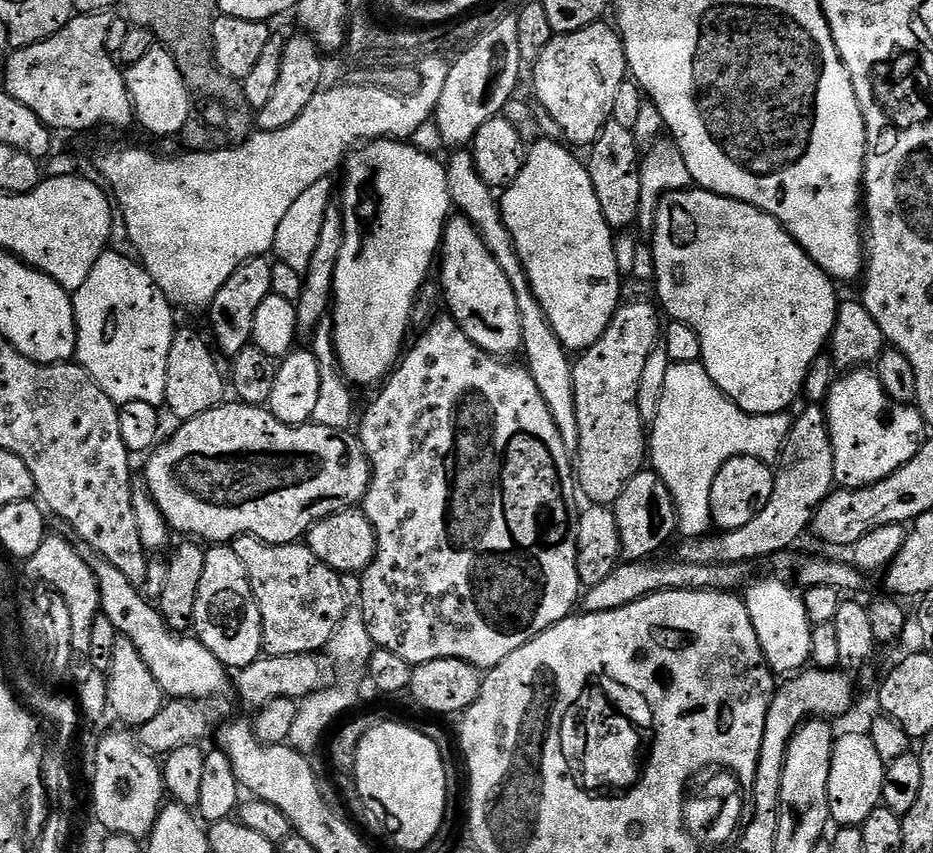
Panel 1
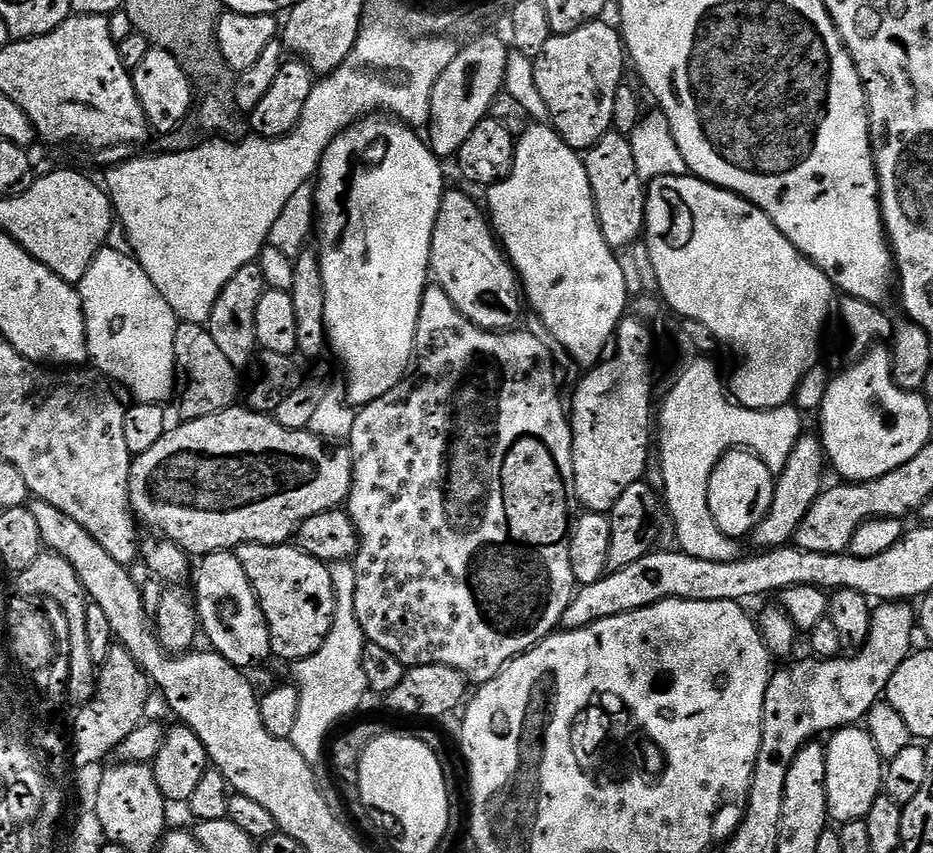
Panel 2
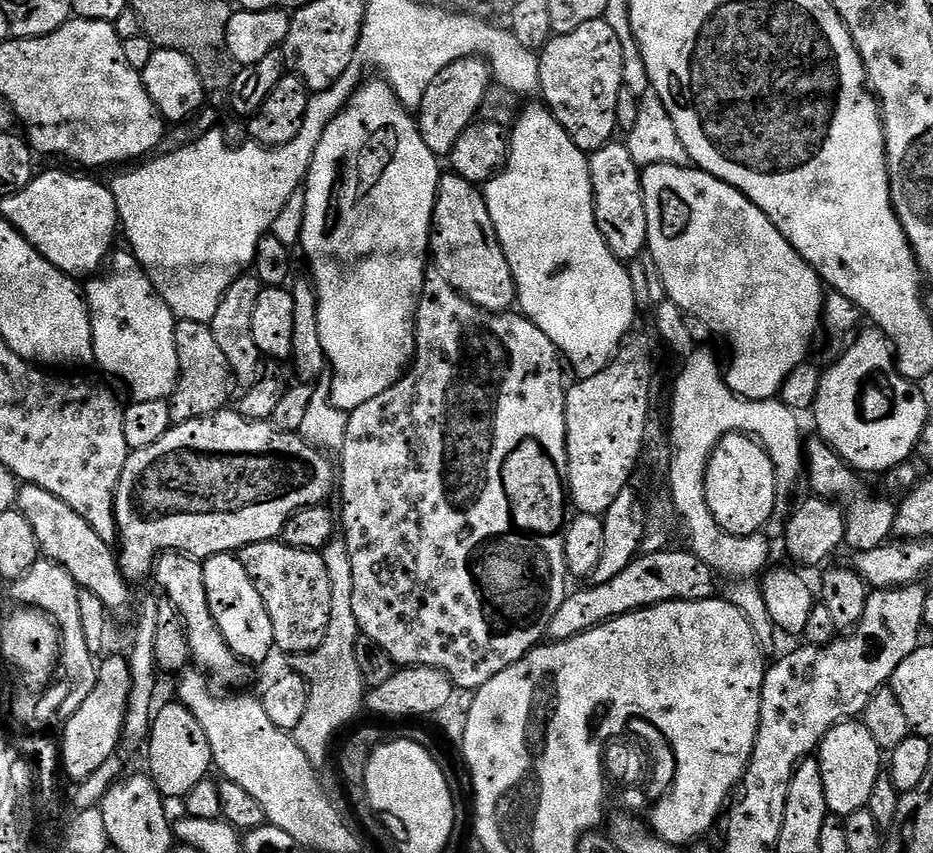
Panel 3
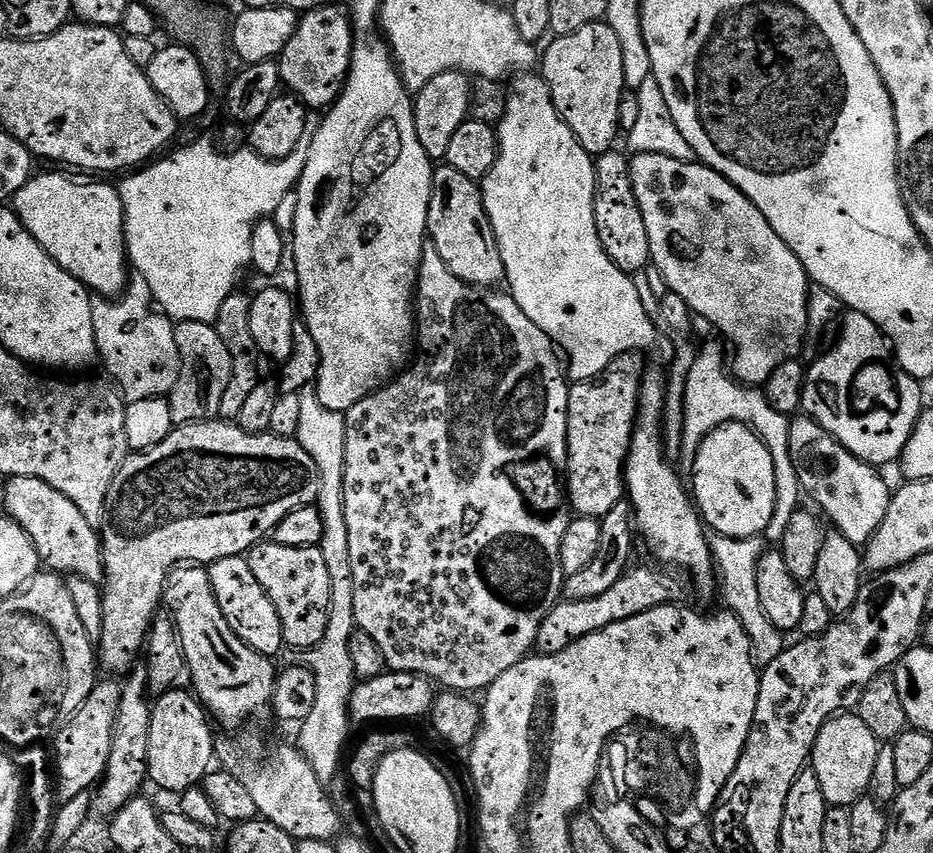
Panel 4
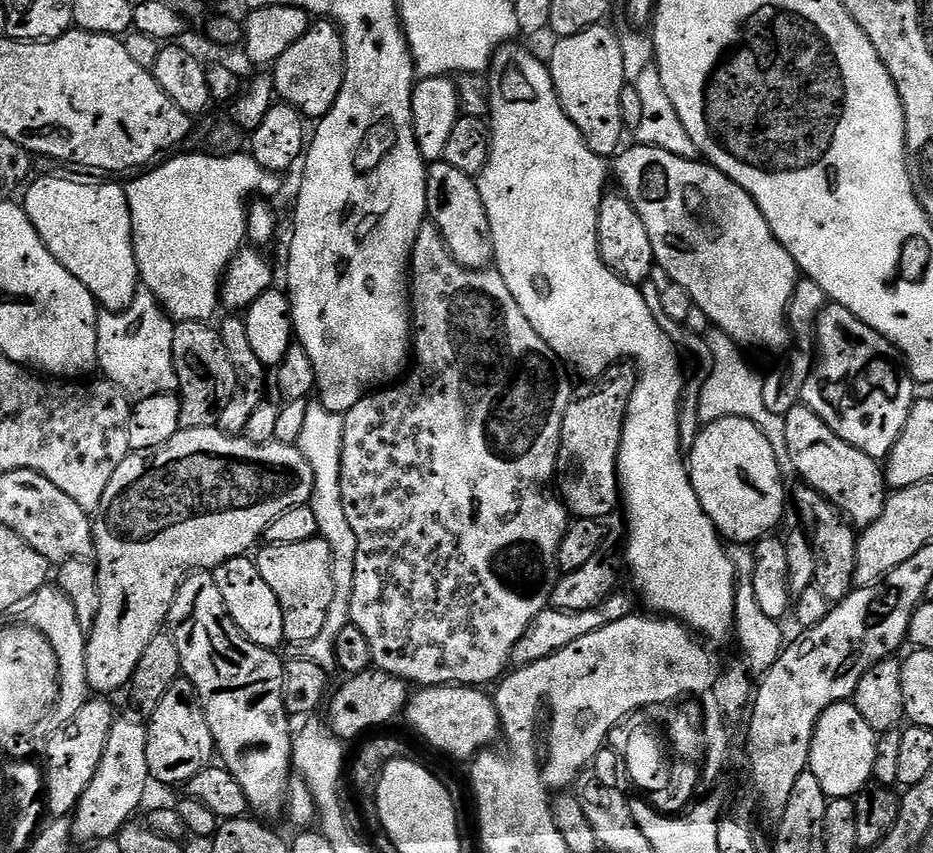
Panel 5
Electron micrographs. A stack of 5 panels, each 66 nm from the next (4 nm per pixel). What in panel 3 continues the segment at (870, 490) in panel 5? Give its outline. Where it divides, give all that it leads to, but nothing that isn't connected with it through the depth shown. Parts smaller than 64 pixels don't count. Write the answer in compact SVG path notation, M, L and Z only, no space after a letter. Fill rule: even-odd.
M813 438L805 443L804 463L806 480L811 491L821 498L835 498L846 509L844 522L844 544L852 547L853 553L880 548L893 539L896 530L895 503L890 504L880 496L871 496L863 484L861 473L851 468L826 441ZM837 496L837 497L836 497Z

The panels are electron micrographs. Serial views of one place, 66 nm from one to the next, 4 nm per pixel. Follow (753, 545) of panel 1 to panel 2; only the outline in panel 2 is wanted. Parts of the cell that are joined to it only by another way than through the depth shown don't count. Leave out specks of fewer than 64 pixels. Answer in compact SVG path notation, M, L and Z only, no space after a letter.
M802 434L798 438L798 442L790 454L790 462L786 462L786 470L782 470L778 474L770 510L750 537L751 543L757 544L755 546L757 549L767 550L785 547L795 537L798 526L802 526L802 518L806 518L806 510L810 510L810 506L814 506L814 498L818 498L825 487L826 457L824 444L819 435L808 435Z

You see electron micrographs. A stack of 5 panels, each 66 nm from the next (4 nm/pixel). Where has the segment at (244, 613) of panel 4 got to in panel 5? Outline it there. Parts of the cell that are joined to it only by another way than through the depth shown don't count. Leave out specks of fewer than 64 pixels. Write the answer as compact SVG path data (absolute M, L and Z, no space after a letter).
M248 554L235 556L225 564L219 564L214 569L214 575L218 590L222 590L222 602L226 602L226 610L230 618L234 618L242 634L246 634L246 638L250 638L250 642L258 646L279 649L279 644L285 643L282 606L278 602L278 594L274 594L274 590L270 590L269 584L266 583L266 578L262 578L255 559Z

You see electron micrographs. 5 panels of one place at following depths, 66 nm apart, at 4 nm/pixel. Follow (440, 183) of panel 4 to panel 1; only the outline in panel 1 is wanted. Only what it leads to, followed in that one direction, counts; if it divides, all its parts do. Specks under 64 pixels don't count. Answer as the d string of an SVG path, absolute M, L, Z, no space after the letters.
M459 214L453 215L444 226L444 236L440 240L438 253L438 272L440 268L440 284L444 287L444 300L448 303L447 311L458 327L464 331L466 338L474 342L484 352L491 356L512 358L522 348L522 318L518 314L518 298L514 294L514 288L510 286L510 280L506 278L498 262L494 262L494 256L490 250L486 250L486 242L478 234L476 227Z

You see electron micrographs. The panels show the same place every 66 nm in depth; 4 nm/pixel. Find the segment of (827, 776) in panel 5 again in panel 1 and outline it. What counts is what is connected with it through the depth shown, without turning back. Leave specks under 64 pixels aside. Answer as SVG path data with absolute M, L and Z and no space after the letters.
M848 732L845 736L836 736L828 783L828 814L833 825L862 825L876 808L881 807L885 767L885 760L878 758L878 750L874 750L871 735Z

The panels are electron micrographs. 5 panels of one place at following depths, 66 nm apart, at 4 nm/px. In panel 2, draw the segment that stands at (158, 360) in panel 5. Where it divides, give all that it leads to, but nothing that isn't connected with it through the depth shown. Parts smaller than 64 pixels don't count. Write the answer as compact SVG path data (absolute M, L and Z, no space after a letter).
M113 246L100 249L90 262L90 270L80 279L78 291L84 311L84 329L88 344L88 360L94 365L101 377L107 378L113 385L125 388L133 401L142 404L163 405L164 400L173 399L176 385L176 359L174 358L174 334L177 318L170 310L170 302L158 294L158 286L150 282L150 274L142 270L135 256L127 251L119 252Z

